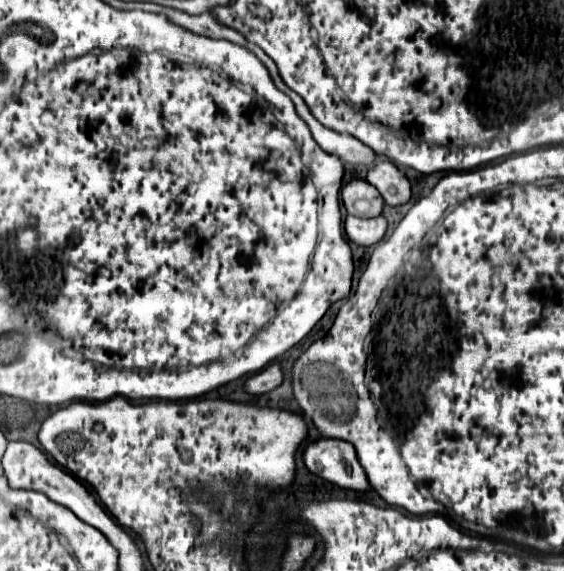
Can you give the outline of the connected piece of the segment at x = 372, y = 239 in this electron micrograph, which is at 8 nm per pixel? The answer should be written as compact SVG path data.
M349 215L345 219L345 231L347 231L347 237L353 243L357 243L361 247L371 247L371 245L379 243L385 237L387 221L385 221L385 217L361 219L361 217Z

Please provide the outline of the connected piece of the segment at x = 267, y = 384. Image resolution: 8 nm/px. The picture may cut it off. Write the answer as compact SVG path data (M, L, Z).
M273 363L273 365L269 365L267 369L263 369L261 373L253 375L253 377L247 381L245 389L247 389L249 393L253 393L253 395L261 395L261 393L273 391L273 389L279 387L281 383L283 383L283 369L281 369L279 363Z

